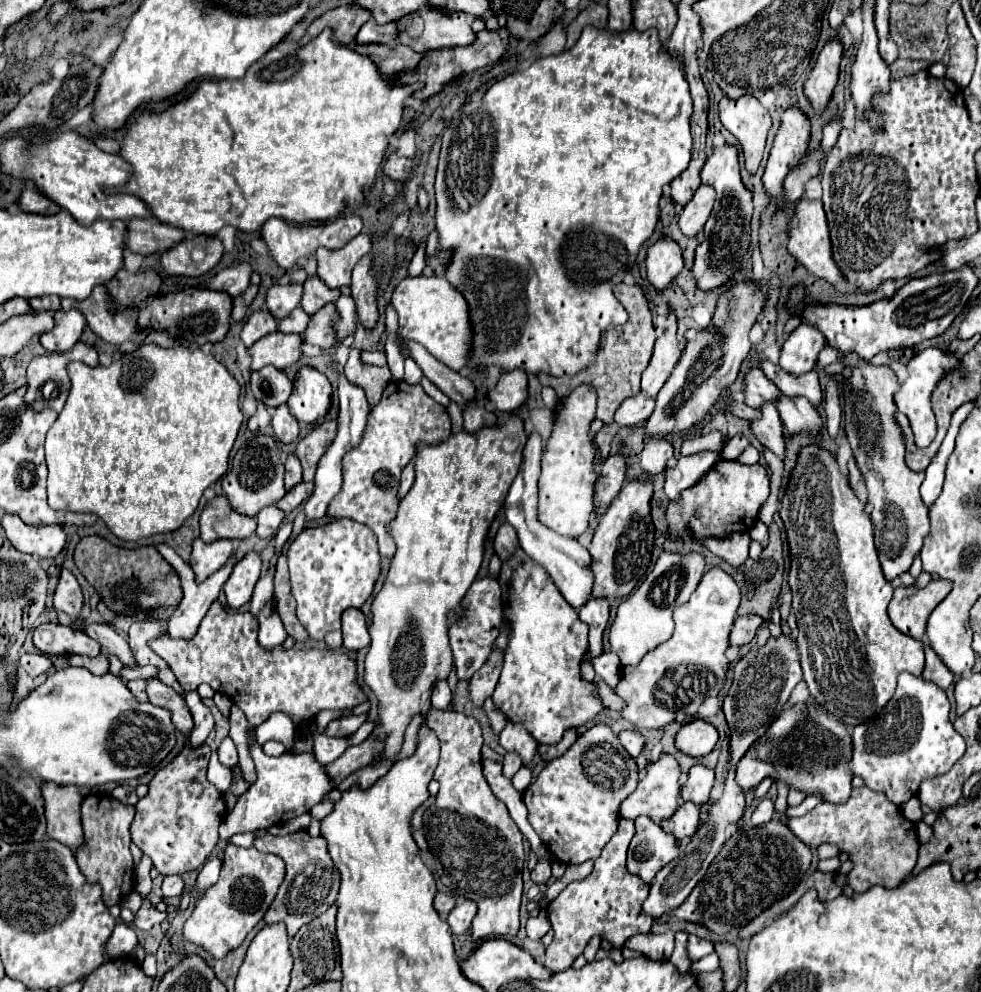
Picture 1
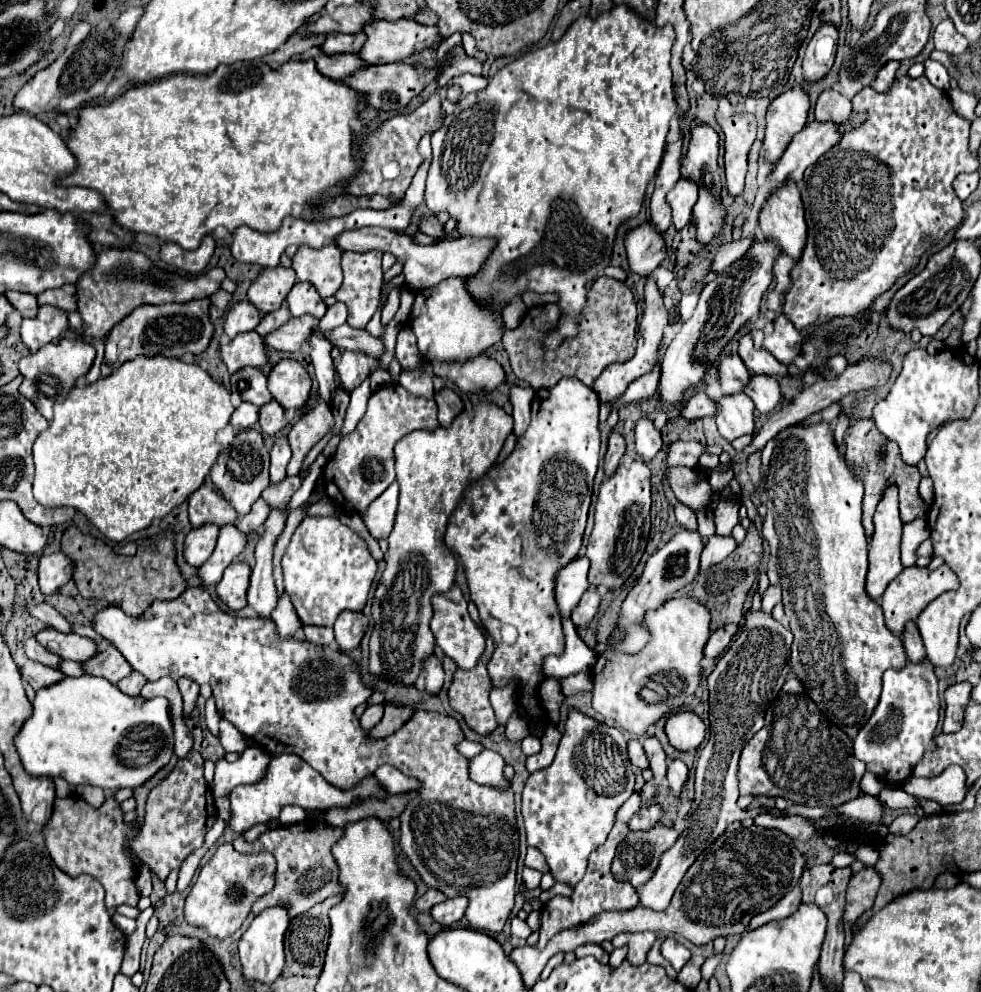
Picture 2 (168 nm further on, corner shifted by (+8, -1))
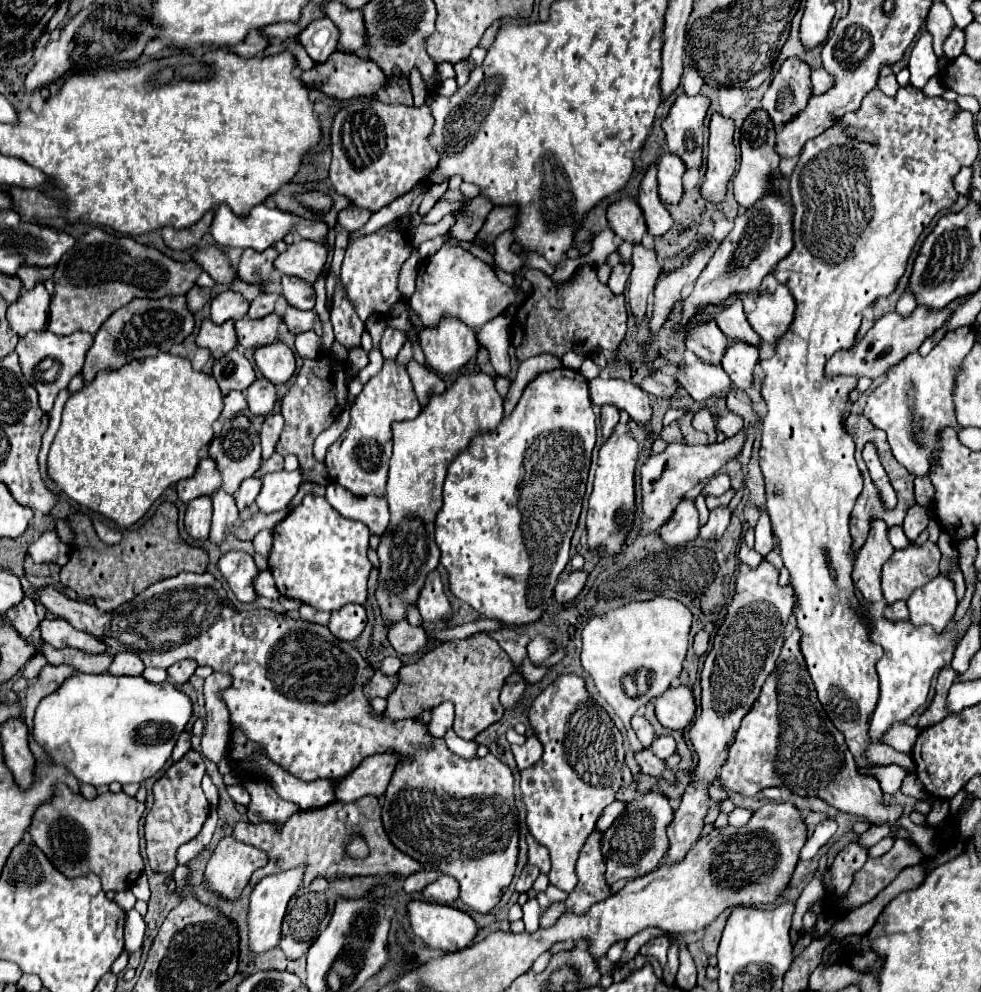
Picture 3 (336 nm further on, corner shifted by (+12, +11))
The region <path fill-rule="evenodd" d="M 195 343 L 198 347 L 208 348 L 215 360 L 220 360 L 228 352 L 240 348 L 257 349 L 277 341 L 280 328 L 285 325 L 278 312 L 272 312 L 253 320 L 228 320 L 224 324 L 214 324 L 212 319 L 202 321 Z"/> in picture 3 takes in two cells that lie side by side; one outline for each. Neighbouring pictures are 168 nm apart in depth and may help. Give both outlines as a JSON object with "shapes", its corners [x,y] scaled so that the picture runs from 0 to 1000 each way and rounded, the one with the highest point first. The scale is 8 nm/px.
{"shapes":[[[[277,315],[261,323],[252,320],[240,323],[244,351],[247,353],[258,350],[262,352],[282,344],[285,331],[290,328],[290,322],[283,315]]],[[[209,322],[205,328],[199,346],[202,350],[212,351],[219,363],[224,363],[232,355],[244,351],[240,324],[232,323],[222,328],[216,322]]]]}

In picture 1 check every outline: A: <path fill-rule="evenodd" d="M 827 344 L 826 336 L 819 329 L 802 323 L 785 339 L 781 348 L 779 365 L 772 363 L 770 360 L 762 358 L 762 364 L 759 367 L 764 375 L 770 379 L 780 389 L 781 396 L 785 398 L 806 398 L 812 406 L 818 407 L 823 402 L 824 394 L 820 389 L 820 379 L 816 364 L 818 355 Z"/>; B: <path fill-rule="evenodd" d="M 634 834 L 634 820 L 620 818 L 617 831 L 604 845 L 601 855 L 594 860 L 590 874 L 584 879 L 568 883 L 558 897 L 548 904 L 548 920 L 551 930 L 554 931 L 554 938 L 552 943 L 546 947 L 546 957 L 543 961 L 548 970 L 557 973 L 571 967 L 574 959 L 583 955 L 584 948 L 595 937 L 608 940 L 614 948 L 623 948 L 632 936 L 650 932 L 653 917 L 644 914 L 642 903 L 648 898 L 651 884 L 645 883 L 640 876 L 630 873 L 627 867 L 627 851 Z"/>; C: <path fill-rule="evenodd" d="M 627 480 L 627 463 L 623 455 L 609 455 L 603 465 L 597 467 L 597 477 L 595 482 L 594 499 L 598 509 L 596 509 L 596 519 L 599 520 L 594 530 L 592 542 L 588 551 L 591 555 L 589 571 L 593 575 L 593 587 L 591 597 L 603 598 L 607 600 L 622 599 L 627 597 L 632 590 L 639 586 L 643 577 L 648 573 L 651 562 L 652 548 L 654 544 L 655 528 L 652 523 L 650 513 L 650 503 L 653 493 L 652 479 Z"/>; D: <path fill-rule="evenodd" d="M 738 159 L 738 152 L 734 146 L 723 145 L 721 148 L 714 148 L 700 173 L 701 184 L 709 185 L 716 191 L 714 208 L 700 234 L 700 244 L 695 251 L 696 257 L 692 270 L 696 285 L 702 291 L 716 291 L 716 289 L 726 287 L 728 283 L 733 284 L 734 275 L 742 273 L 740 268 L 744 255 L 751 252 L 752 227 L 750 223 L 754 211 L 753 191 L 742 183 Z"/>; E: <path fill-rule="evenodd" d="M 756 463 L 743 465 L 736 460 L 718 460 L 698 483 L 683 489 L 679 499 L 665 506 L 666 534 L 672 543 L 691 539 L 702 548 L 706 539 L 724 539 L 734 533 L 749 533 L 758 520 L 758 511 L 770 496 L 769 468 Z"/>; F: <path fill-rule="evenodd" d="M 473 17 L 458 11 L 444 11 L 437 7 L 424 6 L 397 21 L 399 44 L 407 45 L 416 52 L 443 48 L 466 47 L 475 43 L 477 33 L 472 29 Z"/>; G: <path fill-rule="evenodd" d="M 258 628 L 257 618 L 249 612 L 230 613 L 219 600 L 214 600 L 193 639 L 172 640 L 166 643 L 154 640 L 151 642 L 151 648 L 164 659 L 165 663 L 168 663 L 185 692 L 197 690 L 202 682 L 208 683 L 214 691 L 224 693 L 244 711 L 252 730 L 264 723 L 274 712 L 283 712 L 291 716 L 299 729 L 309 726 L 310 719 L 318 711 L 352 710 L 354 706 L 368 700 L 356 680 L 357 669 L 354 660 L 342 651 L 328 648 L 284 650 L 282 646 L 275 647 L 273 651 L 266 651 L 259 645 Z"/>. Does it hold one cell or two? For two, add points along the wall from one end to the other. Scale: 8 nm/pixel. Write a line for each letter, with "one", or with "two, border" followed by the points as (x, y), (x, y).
A: two, border (778, 365), (788, 373), (797, 375), (816, 369)
B: one
C: two, border (627, 480), (612, 500), (599, 519)
D: one
E: one
F: one
G: one

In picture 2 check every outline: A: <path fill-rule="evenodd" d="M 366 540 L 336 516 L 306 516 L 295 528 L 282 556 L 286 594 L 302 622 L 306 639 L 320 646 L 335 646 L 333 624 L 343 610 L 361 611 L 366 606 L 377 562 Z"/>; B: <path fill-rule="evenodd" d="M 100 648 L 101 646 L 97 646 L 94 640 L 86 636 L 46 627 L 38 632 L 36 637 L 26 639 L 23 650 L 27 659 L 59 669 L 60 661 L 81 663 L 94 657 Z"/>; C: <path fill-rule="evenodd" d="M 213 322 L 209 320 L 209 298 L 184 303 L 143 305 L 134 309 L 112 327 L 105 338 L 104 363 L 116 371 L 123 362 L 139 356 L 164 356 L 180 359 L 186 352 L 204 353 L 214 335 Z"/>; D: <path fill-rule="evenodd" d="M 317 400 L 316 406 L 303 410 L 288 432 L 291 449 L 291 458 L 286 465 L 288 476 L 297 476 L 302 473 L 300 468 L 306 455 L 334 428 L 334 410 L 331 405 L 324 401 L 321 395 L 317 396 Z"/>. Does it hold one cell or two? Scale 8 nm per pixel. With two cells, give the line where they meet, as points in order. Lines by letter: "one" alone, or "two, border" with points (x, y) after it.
A: two, border (303, 625), (313, 624), (332, 627)
B: two, border (36, 637), (35, 639), (41, 645), (62, 659)
C: one
D: one

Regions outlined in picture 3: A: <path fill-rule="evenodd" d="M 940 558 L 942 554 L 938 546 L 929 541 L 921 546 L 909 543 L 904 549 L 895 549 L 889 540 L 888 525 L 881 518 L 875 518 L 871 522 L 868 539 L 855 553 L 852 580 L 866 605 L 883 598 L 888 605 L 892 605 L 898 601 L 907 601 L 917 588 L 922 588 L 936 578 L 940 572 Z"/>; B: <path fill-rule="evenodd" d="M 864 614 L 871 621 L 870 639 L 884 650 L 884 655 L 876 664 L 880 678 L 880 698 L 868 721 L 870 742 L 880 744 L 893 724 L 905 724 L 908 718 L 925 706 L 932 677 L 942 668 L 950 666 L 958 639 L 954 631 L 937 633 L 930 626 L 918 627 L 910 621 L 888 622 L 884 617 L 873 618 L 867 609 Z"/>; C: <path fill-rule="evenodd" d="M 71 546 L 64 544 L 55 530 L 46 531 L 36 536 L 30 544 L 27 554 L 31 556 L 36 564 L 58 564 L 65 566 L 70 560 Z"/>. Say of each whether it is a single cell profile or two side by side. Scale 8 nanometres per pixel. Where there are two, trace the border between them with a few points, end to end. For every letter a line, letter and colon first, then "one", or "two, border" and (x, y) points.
A: two, border (895, 549), (880, 571), (880, 589), (883, 597)
B: one
C: one

